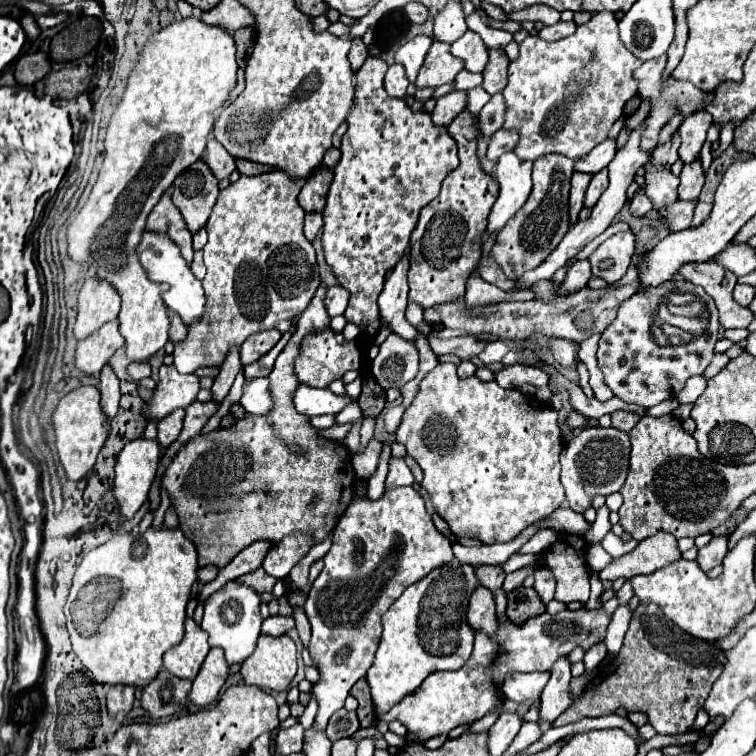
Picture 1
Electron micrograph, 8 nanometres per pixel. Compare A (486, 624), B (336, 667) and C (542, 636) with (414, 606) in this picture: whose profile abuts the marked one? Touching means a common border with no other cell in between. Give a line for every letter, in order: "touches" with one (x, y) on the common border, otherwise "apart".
A: touches (467, 609)
B: touches (392, 604)
C: touches (432, 673)

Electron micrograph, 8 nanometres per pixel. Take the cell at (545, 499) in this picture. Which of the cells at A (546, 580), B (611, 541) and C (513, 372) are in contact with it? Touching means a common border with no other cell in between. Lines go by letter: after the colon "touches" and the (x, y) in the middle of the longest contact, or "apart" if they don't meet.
A: apart
B: apart
C: touches (505, 387)

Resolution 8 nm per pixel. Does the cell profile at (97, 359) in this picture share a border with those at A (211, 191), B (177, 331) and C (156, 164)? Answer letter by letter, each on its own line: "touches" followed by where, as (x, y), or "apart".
A: apart
B: apart
C: touches (120, 332)

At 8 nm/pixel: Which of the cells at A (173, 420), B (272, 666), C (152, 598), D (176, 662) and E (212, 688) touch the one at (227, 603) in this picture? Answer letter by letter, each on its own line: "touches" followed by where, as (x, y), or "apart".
A: apart
B: touches (254, 648)
C: apart
D: touches (205, 634)
E: touches (223, 654)

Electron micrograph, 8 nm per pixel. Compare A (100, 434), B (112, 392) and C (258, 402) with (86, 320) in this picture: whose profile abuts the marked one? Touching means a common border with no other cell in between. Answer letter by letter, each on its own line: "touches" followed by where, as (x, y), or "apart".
A: apart
B: apart
C: apart

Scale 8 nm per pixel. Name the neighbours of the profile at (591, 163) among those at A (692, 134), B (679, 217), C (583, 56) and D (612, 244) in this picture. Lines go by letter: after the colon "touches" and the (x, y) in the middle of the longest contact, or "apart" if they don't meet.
A: apart
B: apart
C: touches (590, 150)
D: apart

